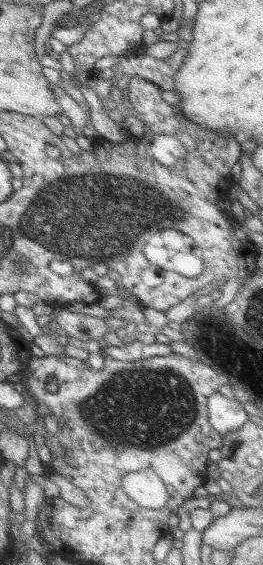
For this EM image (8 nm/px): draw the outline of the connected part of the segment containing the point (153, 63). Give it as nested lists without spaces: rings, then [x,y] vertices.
[[[140,46],[116,55],[116,65],[112,68],[115,71],[114,81],[122,77],[139,76],[157,84],[161,91],[174,91],[174,74],[180,71],[186,56],[188,51],[178,47],[166,59],[157,59],[148,55],[144,46]]]

